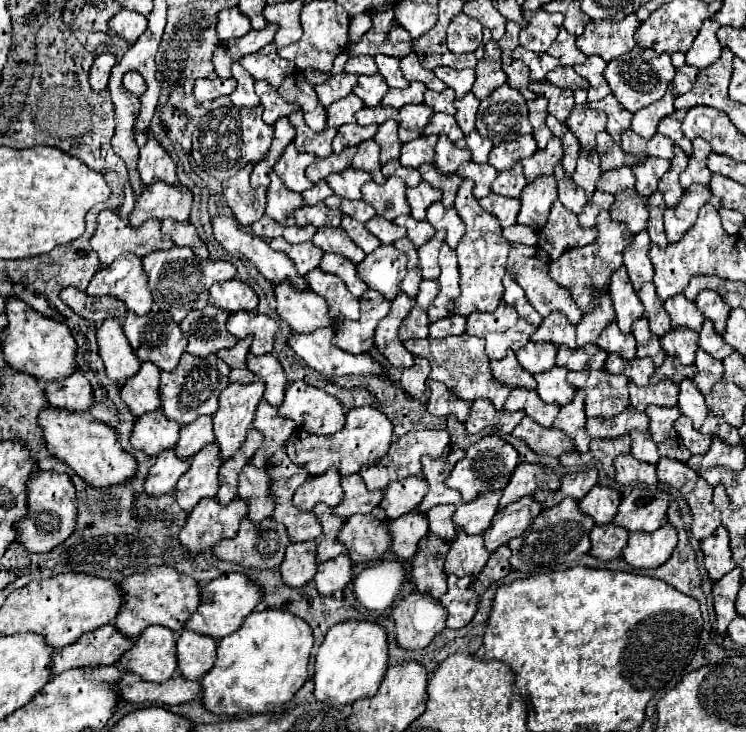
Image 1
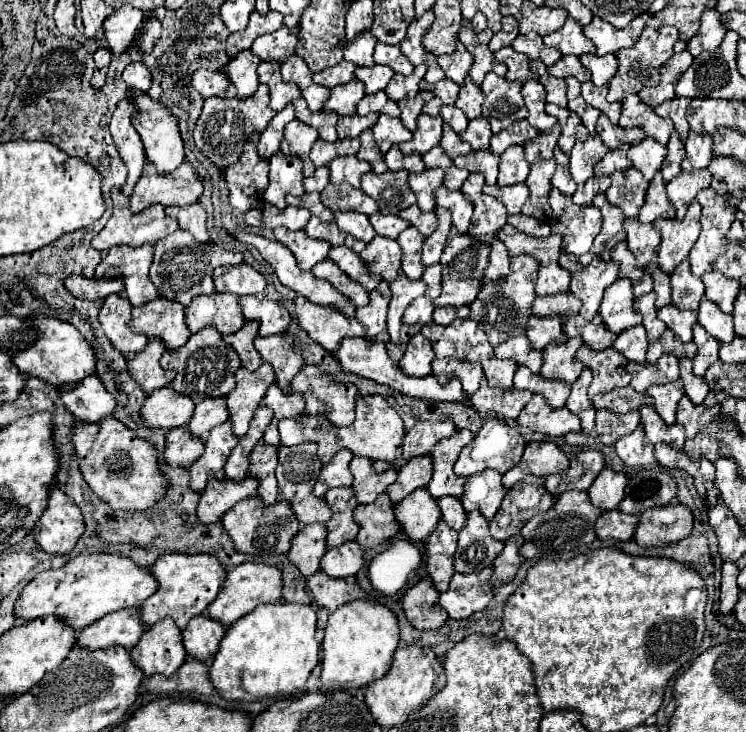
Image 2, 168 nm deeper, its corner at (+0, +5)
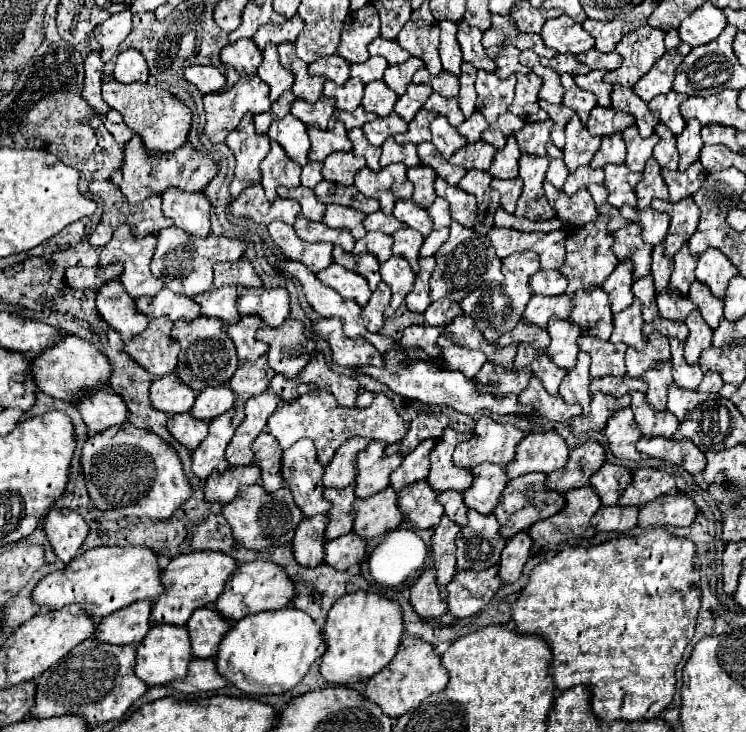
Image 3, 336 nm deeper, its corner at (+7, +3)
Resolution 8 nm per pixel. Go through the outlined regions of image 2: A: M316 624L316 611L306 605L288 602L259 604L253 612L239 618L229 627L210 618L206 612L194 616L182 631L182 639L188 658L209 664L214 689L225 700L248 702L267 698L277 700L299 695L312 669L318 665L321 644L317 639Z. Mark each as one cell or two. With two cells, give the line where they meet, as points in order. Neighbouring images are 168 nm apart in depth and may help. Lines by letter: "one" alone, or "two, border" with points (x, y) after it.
A: two, border (227, 627), (219, 641), (217, 651), (209, 664)

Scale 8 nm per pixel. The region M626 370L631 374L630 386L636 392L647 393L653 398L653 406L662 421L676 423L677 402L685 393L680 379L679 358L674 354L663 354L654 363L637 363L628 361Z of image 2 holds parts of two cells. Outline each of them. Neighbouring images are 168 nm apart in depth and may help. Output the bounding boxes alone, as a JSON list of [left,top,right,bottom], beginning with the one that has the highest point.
[[626,354,680,393],[645,379,685,423]]

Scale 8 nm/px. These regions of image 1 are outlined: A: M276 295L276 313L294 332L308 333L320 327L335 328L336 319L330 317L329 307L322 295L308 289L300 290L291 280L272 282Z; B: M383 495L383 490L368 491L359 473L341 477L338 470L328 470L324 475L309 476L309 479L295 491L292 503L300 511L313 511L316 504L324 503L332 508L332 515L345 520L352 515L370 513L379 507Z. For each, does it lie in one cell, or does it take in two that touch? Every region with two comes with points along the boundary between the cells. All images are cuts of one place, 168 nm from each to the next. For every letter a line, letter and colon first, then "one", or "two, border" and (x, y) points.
A: one
B: two, border (341, 477), (342, 497), (338, 504), (332, 508)

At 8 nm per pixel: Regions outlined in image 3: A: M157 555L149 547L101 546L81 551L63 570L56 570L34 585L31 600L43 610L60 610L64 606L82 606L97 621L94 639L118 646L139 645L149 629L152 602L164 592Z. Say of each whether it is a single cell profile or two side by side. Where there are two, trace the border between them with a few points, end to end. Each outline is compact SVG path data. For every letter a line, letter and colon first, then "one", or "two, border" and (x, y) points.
A: two, border (151, 603), (147, 600), (139, 600), (96, 620)

